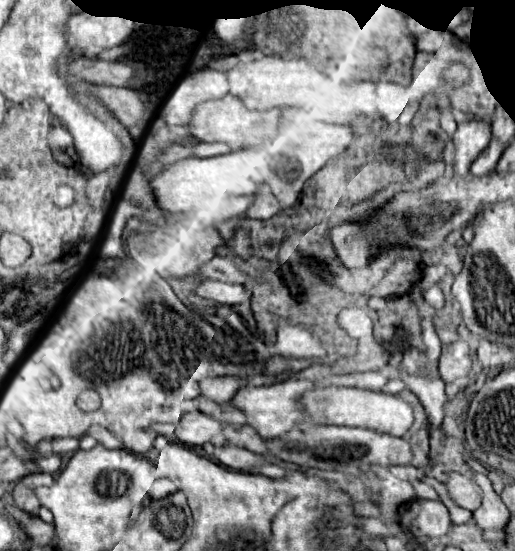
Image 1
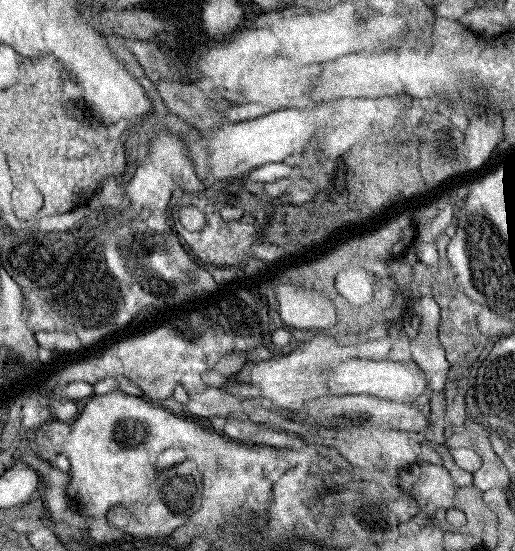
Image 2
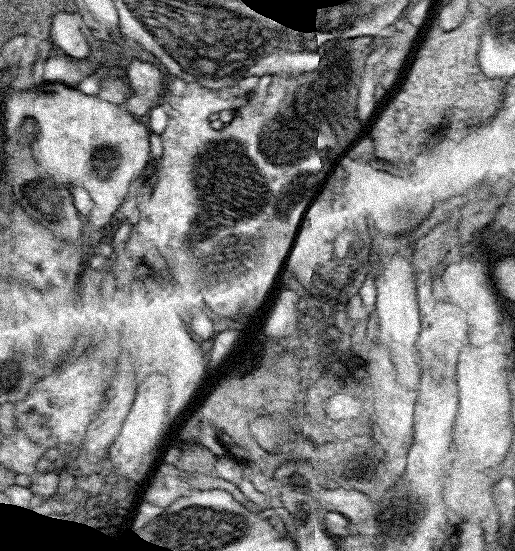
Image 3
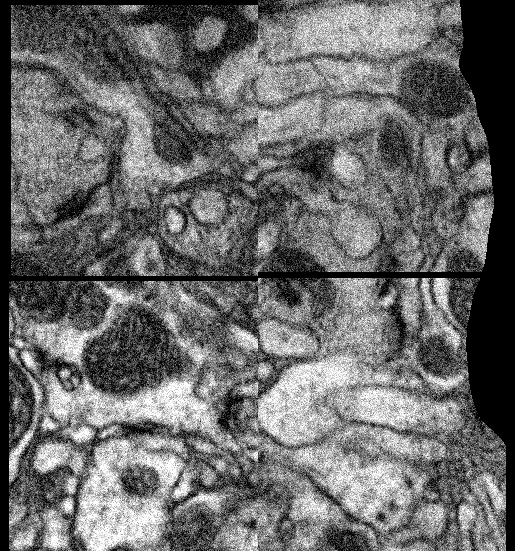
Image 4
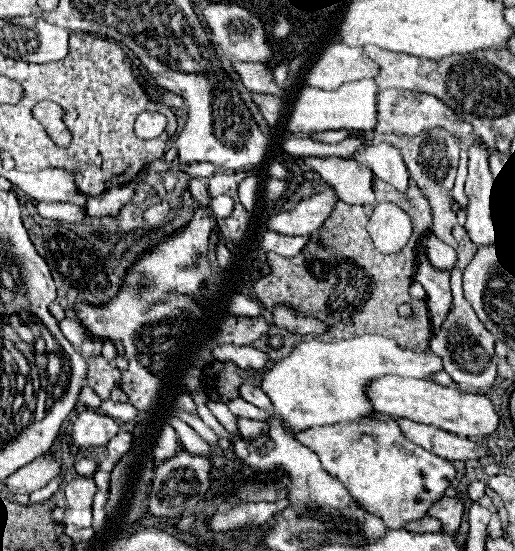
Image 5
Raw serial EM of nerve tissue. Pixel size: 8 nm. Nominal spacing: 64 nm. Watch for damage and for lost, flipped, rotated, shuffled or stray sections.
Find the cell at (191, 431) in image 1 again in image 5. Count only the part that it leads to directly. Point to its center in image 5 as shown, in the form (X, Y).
(238, 406)

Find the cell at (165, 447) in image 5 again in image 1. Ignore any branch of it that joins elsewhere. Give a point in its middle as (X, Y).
(157, 490)

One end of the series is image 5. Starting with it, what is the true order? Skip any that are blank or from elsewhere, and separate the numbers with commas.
5, 4, 3, 2, 1

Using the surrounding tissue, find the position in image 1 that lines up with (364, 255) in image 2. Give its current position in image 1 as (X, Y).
(369, 296)

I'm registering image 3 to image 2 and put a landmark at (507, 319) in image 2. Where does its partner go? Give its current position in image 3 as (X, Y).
(147, 529)

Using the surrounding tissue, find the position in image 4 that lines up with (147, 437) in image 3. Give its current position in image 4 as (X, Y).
(382, 398)

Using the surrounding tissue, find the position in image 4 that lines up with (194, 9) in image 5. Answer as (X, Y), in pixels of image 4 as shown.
(127, 28)

